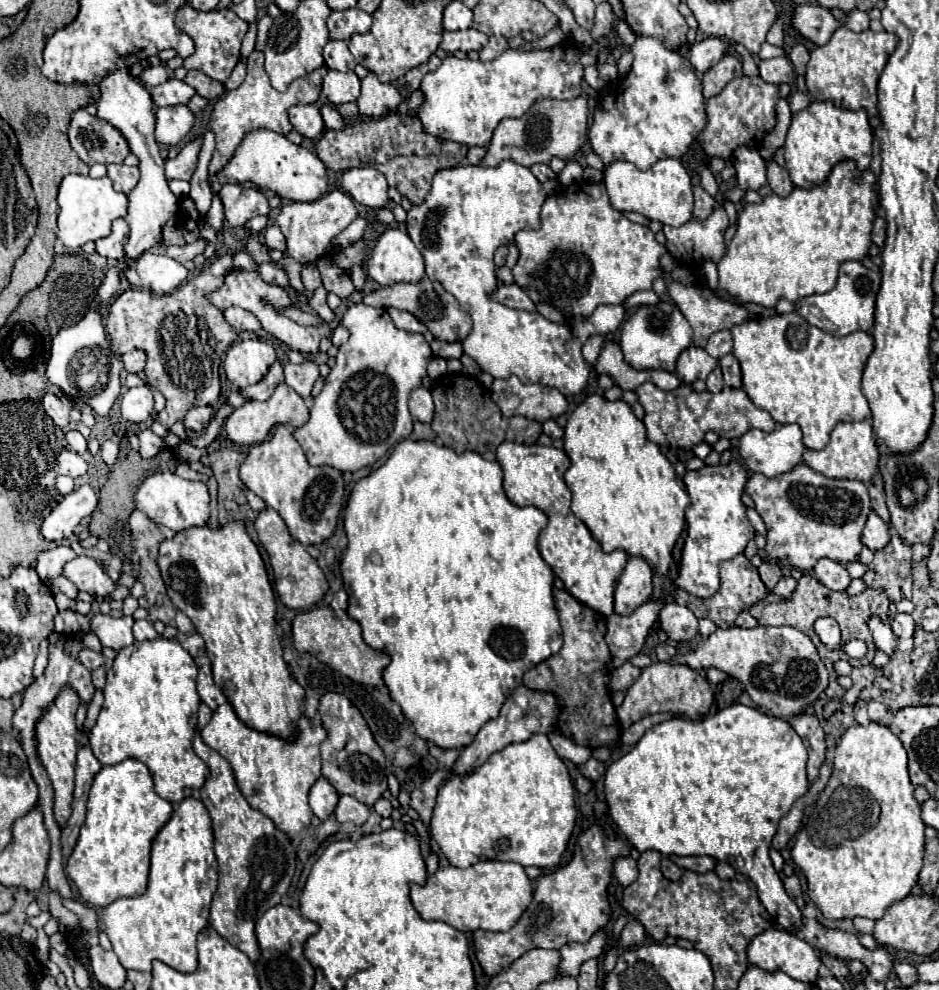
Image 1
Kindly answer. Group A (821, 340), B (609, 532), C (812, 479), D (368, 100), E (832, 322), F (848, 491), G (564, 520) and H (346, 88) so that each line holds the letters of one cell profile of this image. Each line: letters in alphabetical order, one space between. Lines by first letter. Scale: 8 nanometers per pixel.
A
B
C F
D
E
G
H

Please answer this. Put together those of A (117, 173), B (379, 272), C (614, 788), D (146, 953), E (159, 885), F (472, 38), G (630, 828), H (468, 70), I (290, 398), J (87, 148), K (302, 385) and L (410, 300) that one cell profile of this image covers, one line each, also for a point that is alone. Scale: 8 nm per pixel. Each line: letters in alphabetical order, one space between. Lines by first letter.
A
B
C G
D E
F
H
I
J
K
L

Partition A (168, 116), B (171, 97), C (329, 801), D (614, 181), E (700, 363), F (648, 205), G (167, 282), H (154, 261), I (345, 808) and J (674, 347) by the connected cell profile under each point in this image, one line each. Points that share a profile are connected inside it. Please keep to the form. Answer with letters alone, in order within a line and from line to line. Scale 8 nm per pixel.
A
B
C
D F
E
G H
I
J

